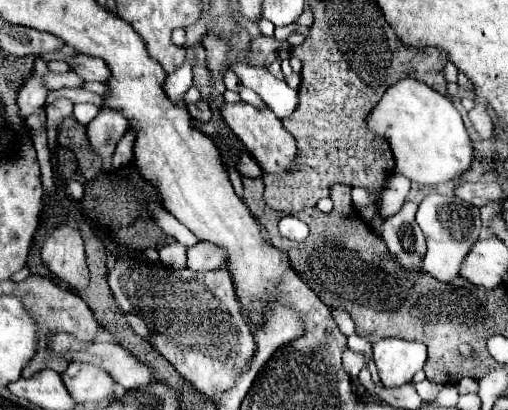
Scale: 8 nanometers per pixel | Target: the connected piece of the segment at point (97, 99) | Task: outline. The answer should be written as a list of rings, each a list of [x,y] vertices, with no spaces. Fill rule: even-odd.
[[[59,89],[59,91],[51,91],[49,97],[47,97],[47,105],[49,105],[51,101],[55,101],[57,95],[65,95],[65,97],[69,97],[73,103],[93,103],[93,105],[97,105],[97,107],[103,107],[101,95],[91,93],[91,91],[85,91],[85,89]]]

